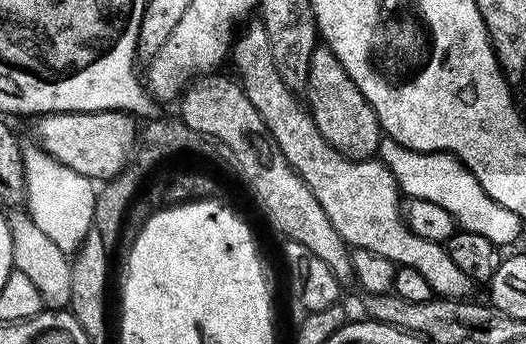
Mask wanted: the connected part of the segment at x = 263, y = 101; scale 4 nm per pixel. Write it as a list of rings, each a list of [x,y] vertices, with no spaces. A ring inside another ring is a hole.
[[[255,23],[255,25],[249,26],[243,34],[241,33],[234,38],[233,48],[229,54],[230,60],[232,62],[235,60],[236,71],[234,70],[234,72],[237,74],[237,80],[243,86],[245,95],[249,95],[249,103],[253,103],[253,107],[257,107],[257,111],[271,135],[271,140],[275,142],[281,155],[285,155],[285,159],[291,164],[296,175],[307,184],[309,191],[313,191],[317,203],[321,205],[321,211],[325,211],[325,215],[328,216],[334,230],[337,231],[344,243],[351,249],[373,251],[373,255],[381,255],[385,259],[389,259],[396,267],[400,265],[413,267],[413,271],[418,271],[425,279],[425,283],[429,283],[434,296],[456,299],[470,298],[473,283],[469,279],[469,275],[465,275],[465,271],[461,271],[453,264],[453,259],[449,259],[446,248],[438,241],[421,239],[421,235],[417,235],[412,229],[407,228],[401,208],[401,190],[397,179],[389,171],[389,167],[379,159],[350,161],[348,157],[340,155],[319,134],[304,102],[300,98],[298,101],[295,98],[298,96],[281,79],[281,75],[273,63],[269,35],[265,35],[262,24]]]

